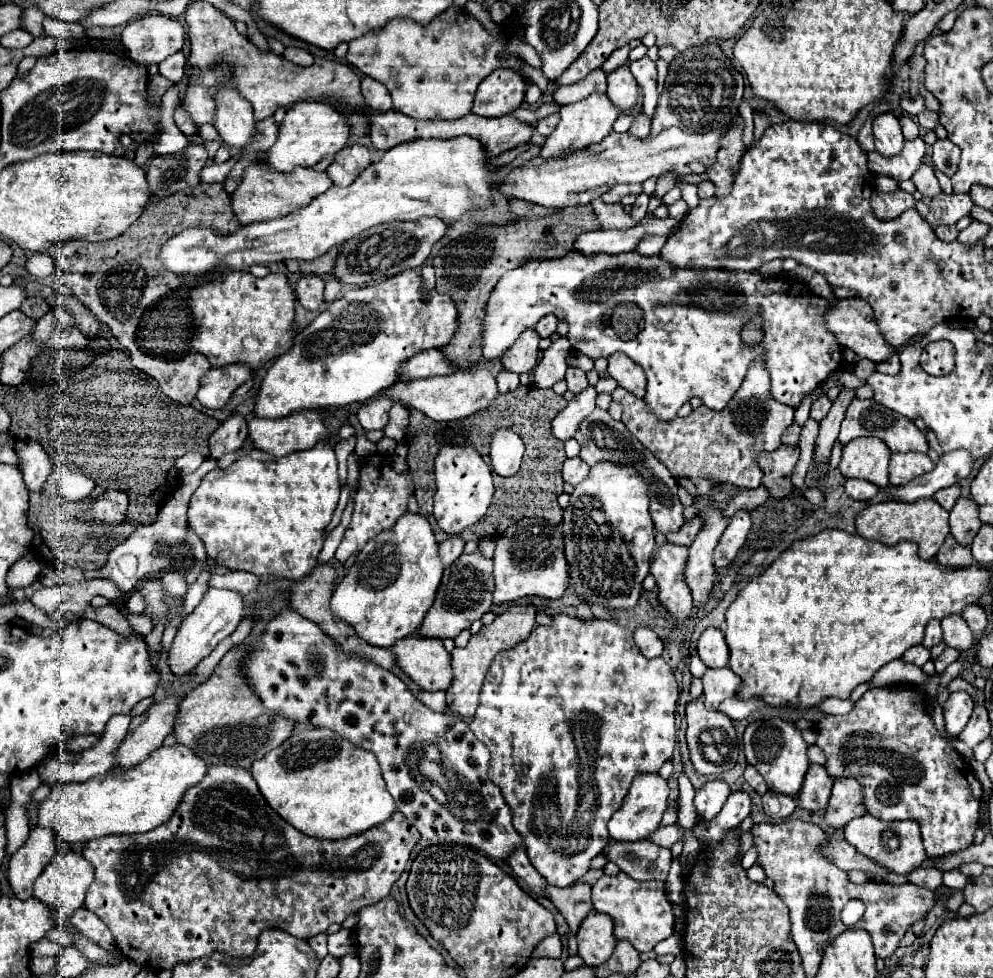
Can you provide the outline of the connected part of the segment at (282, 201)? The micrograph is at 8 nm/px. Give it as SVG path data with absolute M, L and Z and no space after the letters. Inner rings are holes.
M252 162L244 174L236 190L232 192L232 210L238 216L240 224L250 222L262 222L272 220L276 216L282 216L284 212L294 210L296 206L310 204L310 200L316 194L326 192L332 186L332 180L328 180L326 172L316 172L312 168L294 168L292 172L278 172L270 168L266 162Z

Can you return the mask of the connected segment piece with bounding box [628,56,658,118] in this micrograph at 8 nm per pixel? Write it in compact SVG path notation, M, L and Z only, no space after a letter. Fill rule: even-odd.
M644 56L642 60L636 60L636 62L630 62L630 72L634 74L638 86L642 88L644 92L644 114L650 118L654 116L654 108L658 104L658 92L656 92L656 64Z

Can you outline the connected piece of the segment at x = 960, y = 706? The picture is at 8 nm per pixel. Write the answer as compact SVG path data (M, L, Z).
M952 692L946 706L944 706L944 720L946 730L950 736L958 736L962 728L968 724L968 718L972 714L974 700L966 692Z

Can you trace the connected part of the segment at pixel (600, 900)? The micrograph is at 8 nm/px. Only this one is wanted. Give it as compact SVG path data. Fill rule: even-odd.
M618 872L616 876L602 876L592 886L592 902L596 912L604 912L614 920L614 936L628 940L638 952L650 952L658 942L666 940L674 932L672 904L666 896L664 882L640 882L628 874Z

